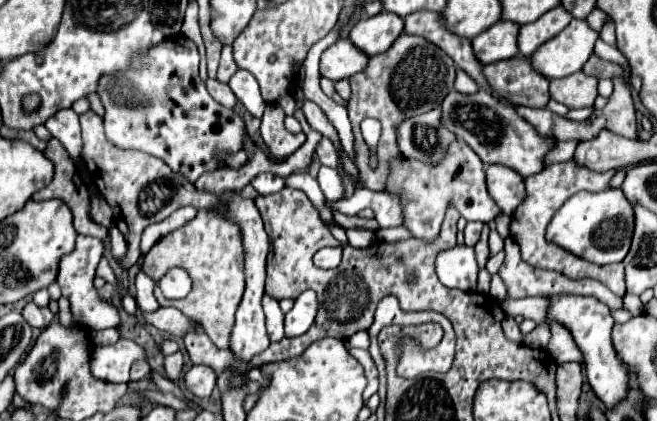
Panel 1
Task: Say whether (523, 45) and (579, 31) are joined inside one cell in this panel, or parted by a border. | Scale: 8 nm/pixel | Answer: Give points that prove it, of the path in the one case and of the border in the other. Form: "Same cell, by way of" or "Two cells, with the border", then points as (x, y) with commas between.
Two cells, with the border (528, 58), (532, 53), (536, 52), (540, 45), (561, 33), (573, 18)

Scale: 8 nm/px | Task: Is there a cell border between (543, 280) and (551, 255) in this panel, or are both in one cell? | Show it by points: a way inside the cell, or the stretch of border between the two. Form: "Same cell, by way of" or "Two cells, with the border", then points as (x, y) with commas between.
Two cells, with the border (510, 236), (520, 246), (522, 259), (528, 265), (538, 269), (557, 271), (571, 277), (573, 280), (595, 279), (601, 281), (615, 295), (621, 298)

